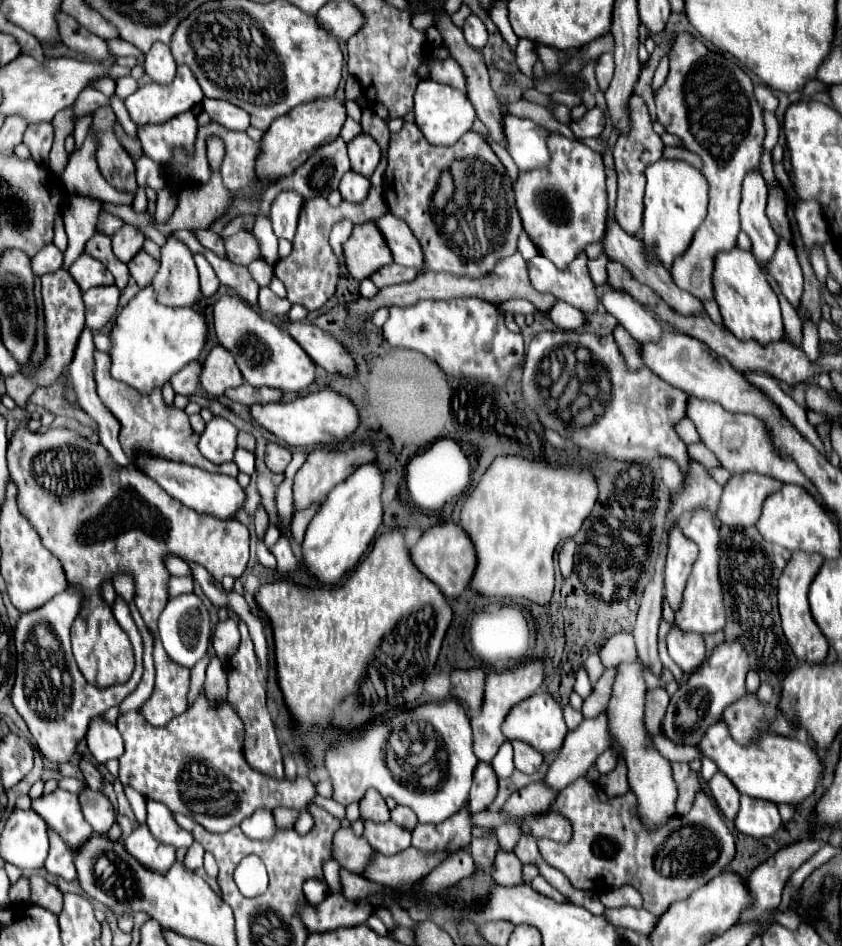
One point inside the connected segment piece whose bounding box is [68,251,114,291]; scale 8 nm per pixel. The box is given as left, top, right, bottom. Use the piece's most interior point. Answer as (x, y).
(87, 272)

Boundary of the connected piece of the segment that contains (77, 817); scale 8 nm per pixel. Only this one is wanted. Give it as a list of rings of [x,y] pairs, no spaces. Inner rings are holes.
[[[56,789],[32,801],[32,809],[46,819],[46,823],[62,837],[62,841],[76,851],[92,835],[92,827],[82,817],[76,793]]]

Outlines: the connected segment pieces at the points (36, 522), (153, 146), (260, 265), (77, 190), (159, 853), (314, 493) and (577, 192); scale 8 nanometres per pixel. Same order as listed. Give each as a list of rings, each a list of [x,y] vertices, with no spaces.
[[[18,427],[14,437],[10,439],[8,443],[8,469],[10,469],[10,477],[12,481],[16,483],[18,487],[18,495],[16,495],[16,501],[18,501],[18,507],[20,507],[20,513],[32,523],[32,527],[38,531],[44,547],[48,551],[52,551],[58,561],[62,563],[64,567],[64,573],[66,573],[66,579],[68,579],[68,585],[74,585],[74,587],[80,587],[82,591],[82,607],[80,607],[80,613],[72,625],[72,651],[74,651],[74,657],[76,657],[76,663],[78,663],[78,669],[82,671],[82,675],[86,677],[88,683],[96,685],[96,687],[104,687],[104,685],[114,685],[117,683],[125,683],[131,677],[135,664],[134,655],[131,642],[126,633],[121,629],[120,625],[116,623],[114,615],[112,615],[112,609],[110,605],[104,603],[102,599],[102,583],[106,581],[112,581],[116,575],[120,573],[126,573],[126,575],[132,575],[134,579],[134,603],[136,607],[140,609],[142,617],[144,617],[144,623],[148,625],[148,629],[154,633],[154,664],[156,670],[154,691],[151,697],[146,703],[139,709],[139,711],[146,717],[148,723],[156,725],[156,727],[164,727],[168,721],[172,721],[174,717],[182,715],[186,709],[188,709],[188,691],[190,691],[190,669],[186,667],[176,667],[176,663],[172,663],[172,659],[168,659],[168,655],[164,655],[164,647],[160,647],[160,637],[158,637],[158,631],[156,631],[156,623],[158,623],[158,615],[160,611],[164,609],[164,603],[168,601],[168,579],[170,579],[170,573],[164,565],[164,559],[168,555],[176,555],[184,561],[192,561],[192,563],[200,563],[202,567],[206,567],[214,579],[222,581],[222,577],[226,575],[232,575],[232,577],[240,577],[246,569],[246,563],[248,563],[248,545],[250,545],[250,533],[246,529],[246,525],[242,525],[240,521],[232,519],[232,521],[222,521],[222,519],[216,519],[212,515],[204,515],[204,513],[198,513],[198,511],[192,511],[188,507],[184,507],[182,503],[176,503],[176,499],[172,499],[166,491],[160,491],[160,487],[156,487],[156,483],[152,483],[152,479],[148,479],[148,475],[140,475],[140,471],[132,471],[132,465],[130,465],[130,471],[128,469],[122,469],[122,467],[116,467],[116,463],[112,463],[108,451],[104,445],[100,443],[92,443],[88,441],[84,435],[80,435],[78,431],[72,431],[72,429],[66,429],[62,427],[60,429],[60,439],[44,439],[42,433],[32,433],[28,431],[28,427]]]
[[[188,111],[184,115],[176,115],[172,121],[162,123],[158,127],[140,127],[138,137],[144,153],[160,167],[168,167],[176,149],[182,149],[184,153],[192,155],[196,145],[196,131],[196,117]]]
[[[252,261],[248,265],[248,271],[252,275],[252,279],[260,285],[260,287],[266,287],[272,279],[272,267],[266,263],[266,261]]]
[[[88,135],[84,145],[78,151],[70,153],[68,165],[60,175],[66,193],[94,195],[94,197],[108,201],[108,203],[130,205],[134,197],[130,193],[122,193],[118,189],[112,189],[112,185],[100,175],[94,153],[96,153],[96,137],[94,135]]]
[[[140,825],[136,831],[132,831],[132,835],[126,837],[124,847],[142,867],[158,873],[166,873],[174,863],[174,847],[156,841],[146,825]]]
[[[360,445],[354,449],[340,449],[340,451],[328,451],[328,449],[316,449],[312,453],[308,453],[304,465],[298,469],[296,477],[294,477],[294,511],[304,511],[314,503],[322,503],[326,499],[326,495],[338,485],[342,483],[356,467],[370,463],[376,459],[376,453],[372,451],[370,445]]]
[[[552,133],[548,137],[548,149],[552,153],[550,165],[520,173],[514,191],[524,231],[544,257],[558,269],[564,269],[586,245],[604,237],[608,209],[606,177],[602,155],[588,145]]]

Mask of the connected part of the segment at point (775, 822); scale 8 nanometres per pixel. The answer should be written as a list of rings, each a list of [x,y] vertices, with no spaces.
[[[748,795],[740,797],[740,811],[736,815],[736,829],[750,837],[770,837],[782,823],[776,803],[754,799]]]

